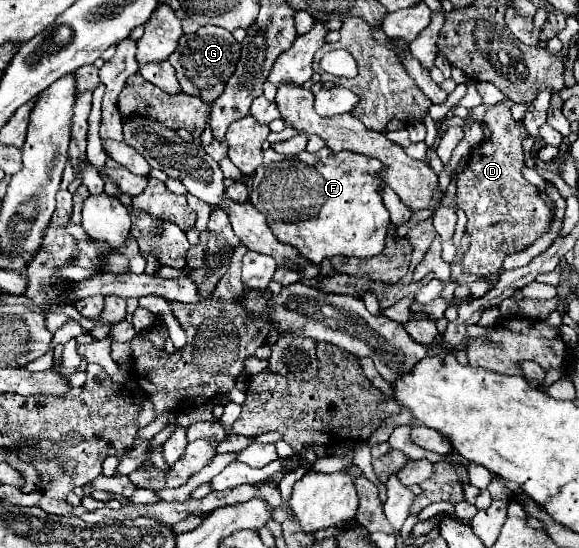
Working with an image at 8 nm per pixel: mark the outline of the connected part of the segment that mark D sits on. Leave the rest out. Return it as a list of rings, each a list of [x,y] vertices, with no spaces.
[[[495,105],[487,109],[483,123],[491,129],[491,137],[471,151],[465,171],[457,175],[457,205],[465,211],[467,231],[471,233],[471,247],[463,255],[461,265],[465,273],[475,273],[479,277],[495,273],[501,269],[507,255],[539,239],[551,217],[539,187],[523,177],[523,141],[529,137],[523,121],[515,121],[507,105]]]

